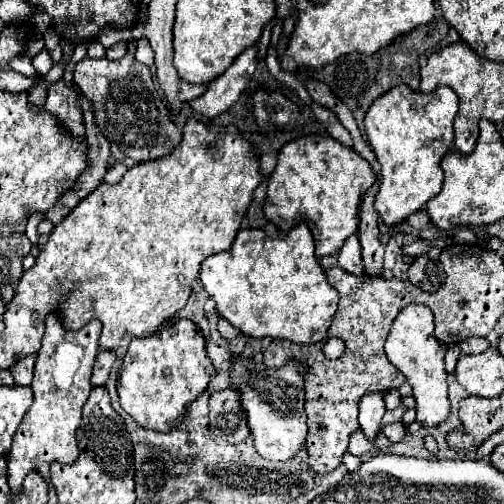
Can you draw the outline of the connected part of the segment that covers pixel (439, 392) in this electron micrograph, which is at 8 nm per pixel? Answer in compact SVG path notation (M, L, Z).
M405 307L397 319L391 325L389 337L385 339L385 355L387 359L407 377L409 385L413 387L413 397L417 401L417 421L423 423L423 427L435 427L441 425L443 421L447 421L449 413L451 413L451 403L447 397L447 373L445 373L445 365L443 365L443 357L447 353L447 345L439 345L439 341L433 335L433 313L429 307Z

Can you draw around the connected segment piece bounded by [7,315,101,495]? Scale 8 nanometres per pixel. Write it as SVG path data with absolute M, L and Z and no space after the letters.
M49 315L45 325L47 331L37 353L35 377L31 383L33 405L23 417L23 423L19 425L7 457L7 483L11 487L11 495L17 495L21 491L25 475L37 471L39 467L43 467L43 463L49 465L59 461L63 465L71 465L79 457L77 429L81 425L81 409L91 391L89 379L95 355L99 353L97 341L101 335L101 323L93 319L79 331L65 331L65 327L59 323L59 317Z

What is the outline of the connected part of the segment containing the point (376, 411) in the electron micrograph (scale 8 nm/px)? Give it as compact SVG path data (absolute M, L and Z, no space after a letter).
M369 393L359 403L359 427L365 437L375 439L379 433L379 421L385 415L383 393Z

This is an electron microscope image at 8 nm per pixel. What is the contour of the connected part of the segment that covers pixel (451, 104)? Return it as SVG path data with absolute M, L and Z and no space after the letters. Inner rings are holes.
M407 85L393 87L367 111L365 129L369 145L381 163L383 181L375 195L375 211L385 225L399 225L409 215L421 211L431 197L441 191L441 159L453 151L453 119L457 115L457 95L441 85L433 93L417 93Z

